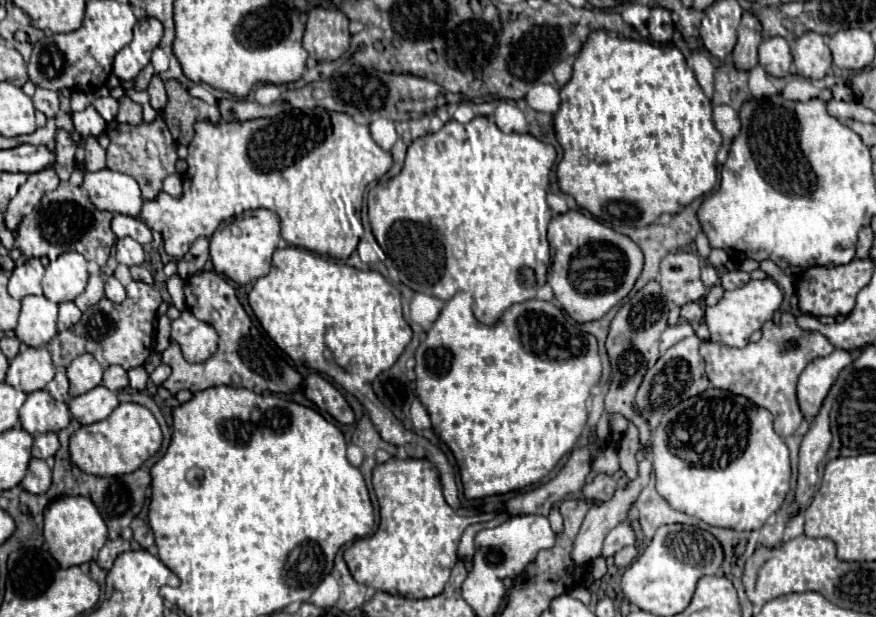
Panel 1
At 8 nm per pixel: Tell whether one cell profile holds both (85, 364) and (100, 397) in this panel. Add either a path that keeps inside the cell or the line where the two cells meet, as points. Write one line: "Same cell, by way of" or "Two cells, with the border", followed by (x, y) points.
Two cells, with the border (71, 398), (78, 397), (78, 395), (83, 395), (84, 393), (88, 393), (88, 391), (91, 391), (92, 389), (98, 387), (98, 385), (102, 384)

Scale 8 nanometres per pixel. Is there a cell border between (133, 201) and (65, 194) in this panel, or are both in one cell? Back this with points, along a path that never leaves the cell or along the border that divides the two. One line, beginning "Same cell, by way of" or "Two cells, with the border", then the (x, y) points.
Two cells, with the border (83, 186), (88, 192), (92, 203), (99, 210), (109, 211), (113, 214)

